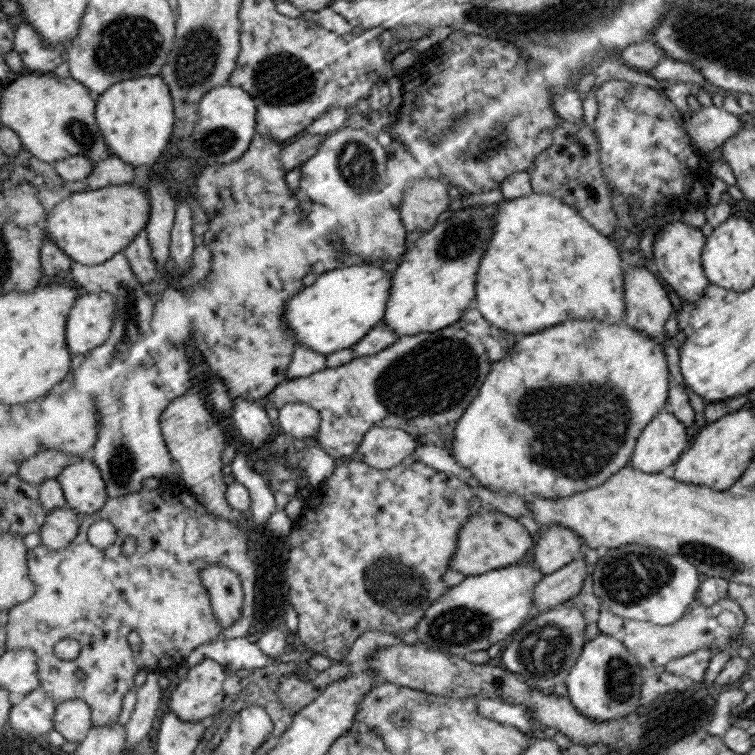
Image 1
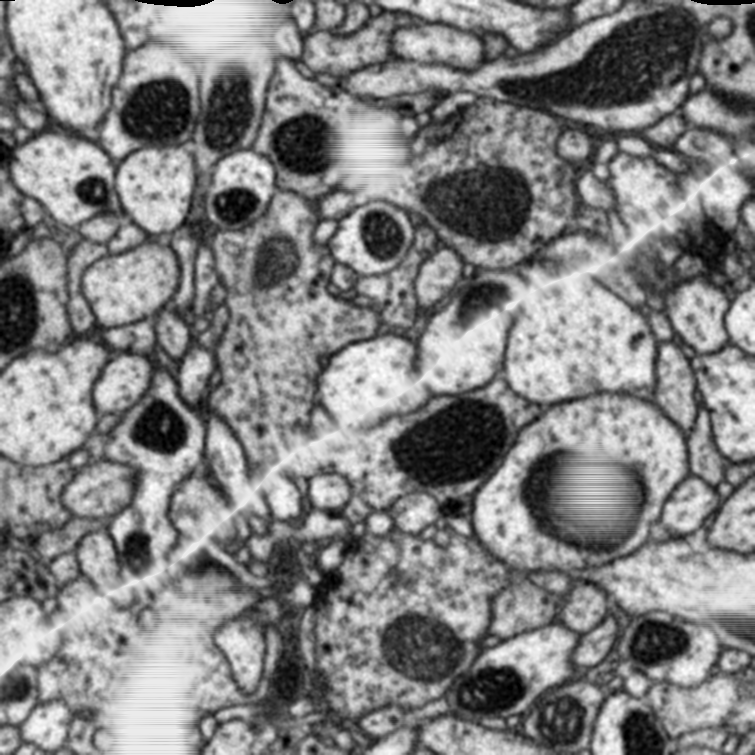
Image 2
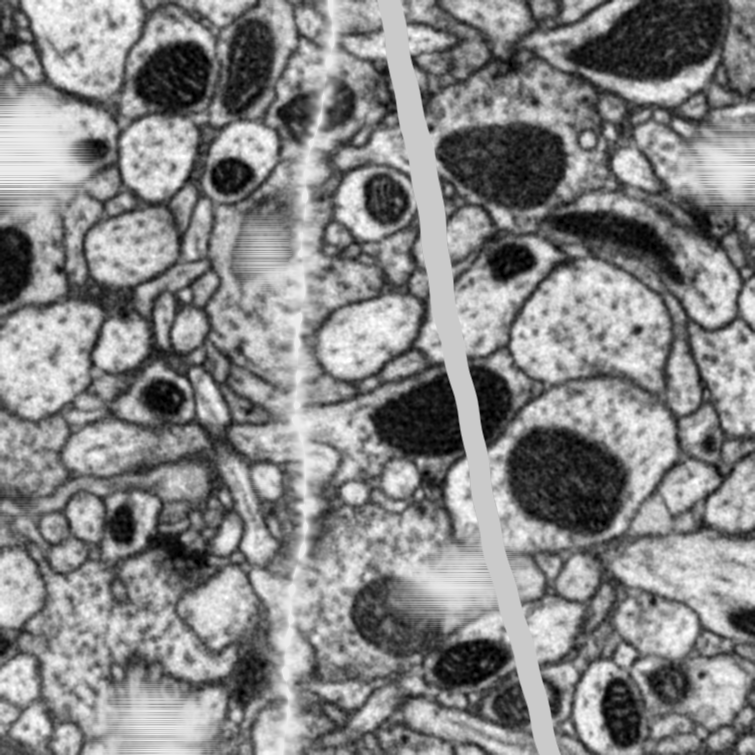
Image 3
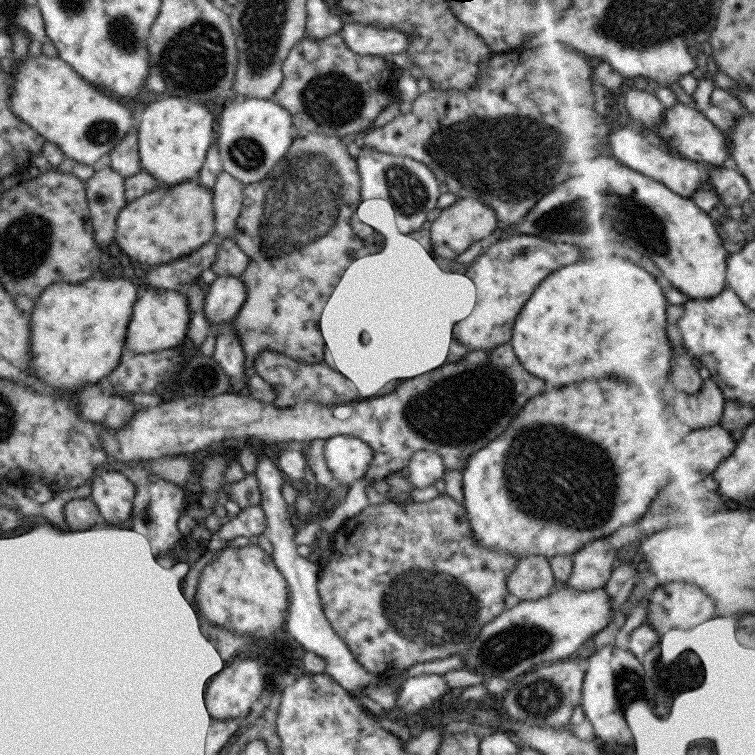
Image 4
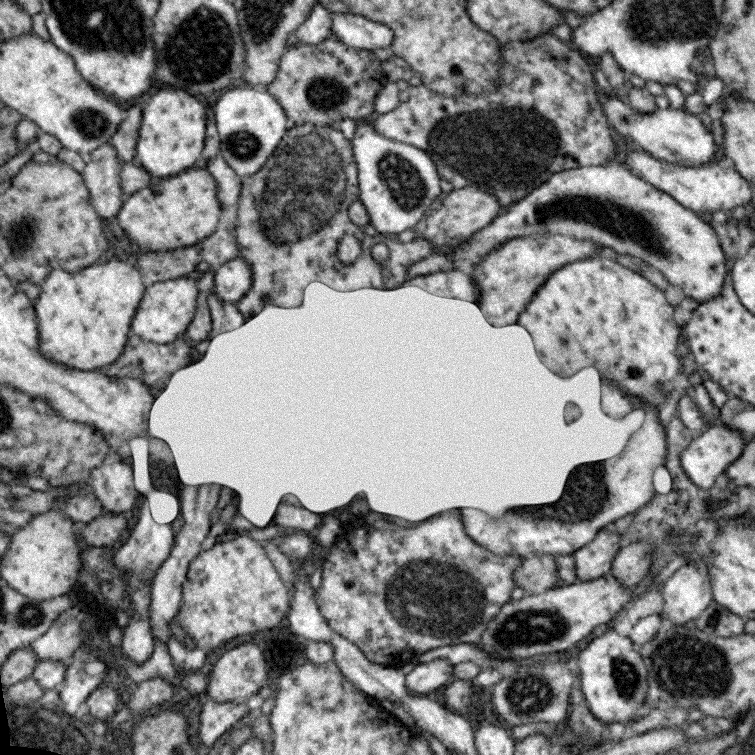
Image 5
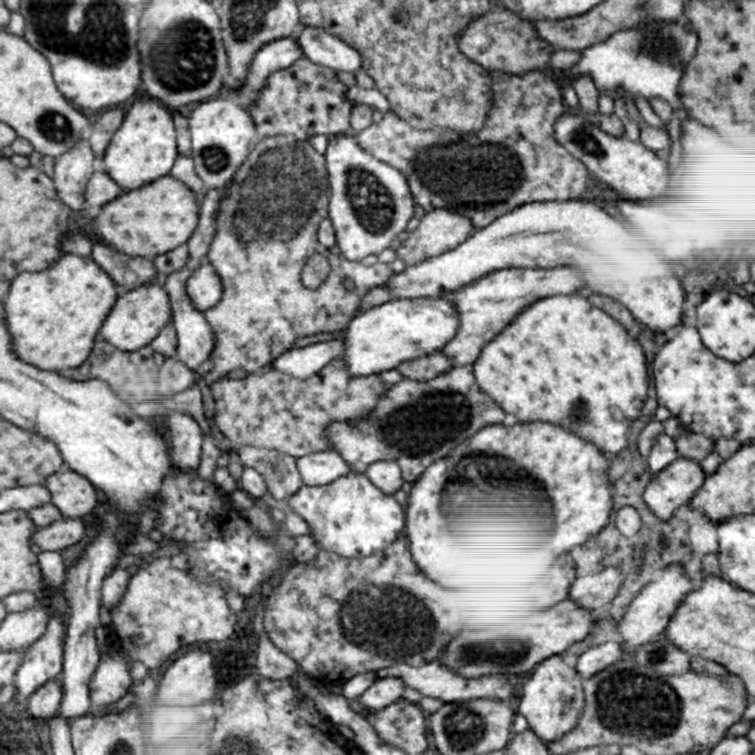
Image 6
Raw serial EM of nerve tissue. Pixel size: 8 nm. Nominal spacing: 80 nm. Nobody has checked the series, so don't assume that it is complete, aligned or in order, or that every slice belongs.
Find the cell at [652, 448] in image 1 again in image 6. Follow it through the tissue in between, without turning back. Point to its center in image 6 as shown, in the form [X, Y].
[677, 485]

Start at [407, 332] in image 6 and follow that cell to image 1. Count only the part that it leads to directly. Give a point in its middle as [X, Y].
[341, 308]

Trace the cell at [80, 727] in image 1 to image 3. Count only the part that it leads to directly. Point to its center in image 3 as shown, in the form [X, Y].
[67, 741]

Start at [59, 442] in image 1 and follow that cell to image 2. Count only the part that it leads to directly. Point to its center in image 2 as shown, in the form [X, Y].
[101, 489]

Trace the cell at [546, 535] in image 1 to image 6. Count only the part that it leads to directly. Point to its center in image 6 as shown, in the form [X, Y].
[554, 587]

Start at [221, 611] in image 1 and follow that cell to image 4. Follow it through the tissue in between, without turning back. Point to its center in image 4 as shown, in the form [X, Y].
[242, 590]

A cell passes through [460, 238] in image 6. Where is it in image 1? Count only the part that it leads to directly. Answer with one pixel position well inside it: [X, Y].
[429, 200]

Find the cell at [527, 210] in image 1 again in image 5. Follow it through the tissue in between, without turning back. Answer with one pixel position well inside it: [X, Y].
[594, 321]

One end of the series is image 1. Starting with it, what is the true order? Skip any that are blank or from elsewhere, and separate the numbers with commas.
1, 2, 3, 4, 5, 6

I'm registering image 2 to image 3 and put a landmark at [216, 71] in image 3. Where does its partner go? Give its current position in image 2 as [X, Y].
[202, 103]

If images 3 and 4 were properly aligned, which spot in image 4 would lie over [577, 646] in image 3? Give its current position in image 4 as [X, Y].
[585, 640]

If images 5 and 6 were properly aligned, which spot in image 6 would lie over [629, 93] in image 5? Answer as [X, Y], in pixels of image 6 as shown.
[602, 127]

